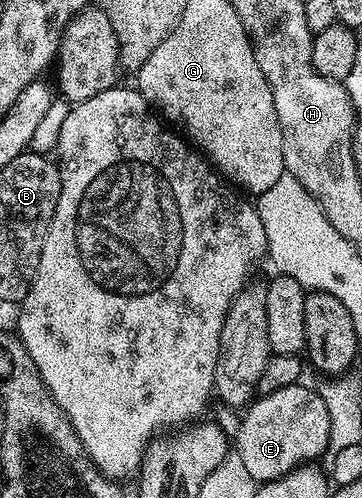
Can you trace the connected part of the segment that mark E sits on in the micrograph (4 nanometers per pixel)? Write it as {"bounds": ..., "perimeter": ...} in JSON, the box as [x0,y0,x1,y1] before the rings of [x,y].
{"bounds":[235,382,329,482],"perimeter":[[[298,382],[291,386],[283,386],[266,396],[257,396],[244,409],[245,417],[237,428],[235,436],[235,455],[243,458],[251,478],[258,482],[278,480],[293,471],[294,468],[306,463],[316,461],[316,456],[326,455],[329,447],[329,415],[327,406],[323,402],[320,391],[304,388],[304,383]]]}

